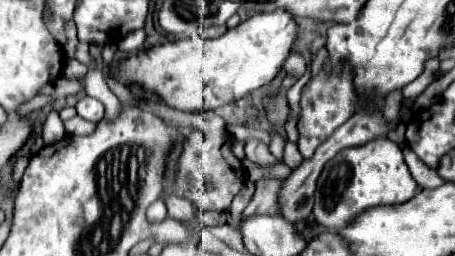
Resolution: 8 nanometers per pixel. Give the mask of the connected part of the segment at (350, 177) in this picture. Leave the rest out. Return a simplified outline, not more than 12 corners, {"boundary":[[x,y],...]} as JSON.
{"boundary":[[386,137],[342,149],[318,177],[312,213],[334,231],[418,185]]}

